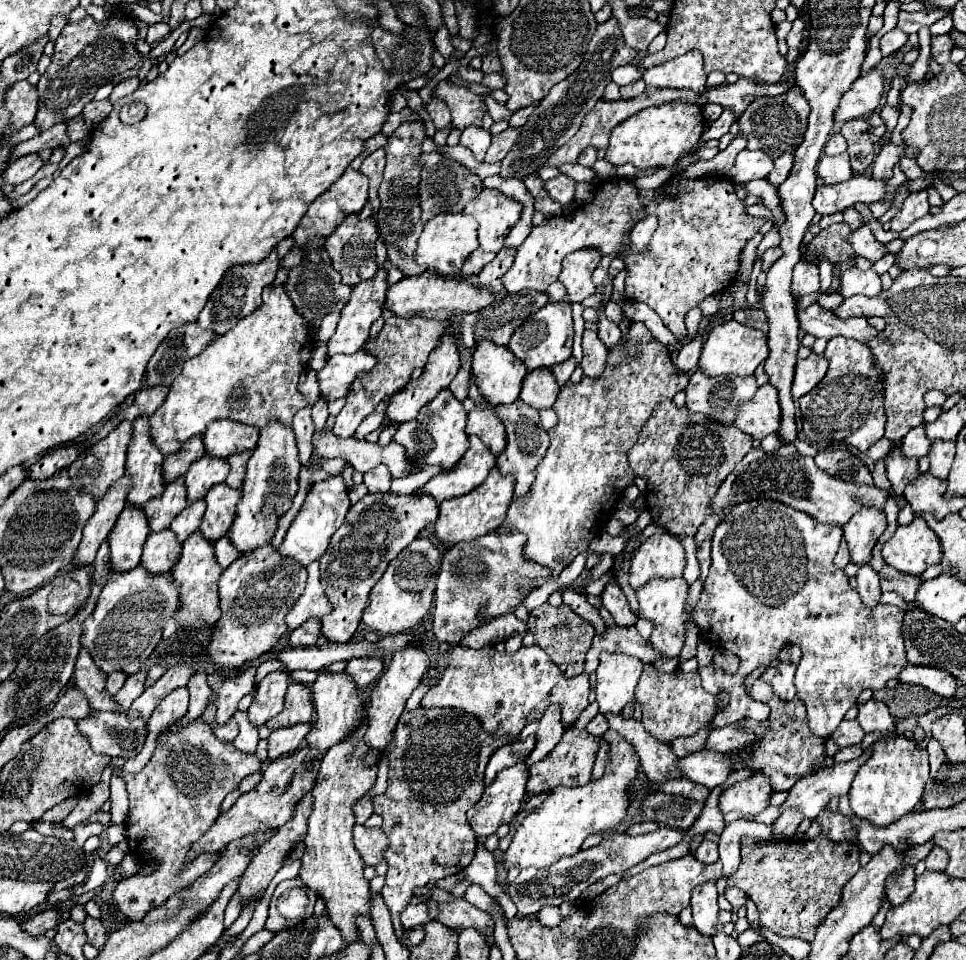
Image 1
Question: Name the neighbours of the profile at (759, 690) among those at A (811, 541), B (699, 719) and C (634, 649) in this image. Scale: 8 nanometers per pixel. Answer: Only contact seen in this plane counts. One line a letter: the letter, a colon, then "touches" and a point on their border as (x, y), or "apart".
A: touches (755, 718)
B: apart
C: apart

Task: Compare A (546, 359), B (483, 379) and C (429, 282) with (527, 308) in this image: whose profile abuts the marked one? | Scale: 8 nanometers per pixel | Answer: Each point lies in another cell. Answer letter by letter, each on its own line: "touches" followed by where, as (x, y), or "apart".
A: touches (524, 320)
B: touches (491, 341)
C: touches (488, 305)

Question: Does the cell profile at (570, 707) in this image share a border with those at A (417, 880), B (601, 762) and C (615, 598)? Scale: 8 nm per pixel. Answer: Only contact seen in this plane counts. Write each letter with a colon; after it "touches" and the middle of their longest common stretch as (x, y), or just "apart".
A: touches (472, 716)
B: apart
C: apart

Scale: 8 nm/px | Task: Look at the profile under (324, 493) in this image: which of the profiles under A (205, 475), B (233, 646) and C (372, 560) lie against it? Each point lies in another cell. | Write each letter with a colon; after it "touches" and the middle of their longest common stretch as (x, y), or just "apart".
A: apart
B: touches (292, 558)
C: touches (334, 531)

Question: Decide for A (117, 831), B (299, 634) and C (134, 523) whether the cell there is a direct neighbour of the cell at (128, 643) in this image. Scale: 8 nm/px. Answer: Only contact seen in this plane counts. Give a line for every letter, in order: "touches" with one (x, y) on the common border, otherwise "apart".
A: apart
B: apart
C: touches (126, 570)

